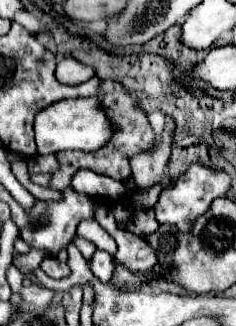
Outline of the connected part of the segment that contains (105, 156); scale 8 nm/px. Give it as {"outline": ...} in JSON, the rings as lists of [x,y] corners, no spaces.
{"outline":[[[115,83],[115,93],[107,93],[101,97],[101,109],[105,111],[105,115],[109,117],[109,121],[113,125],[113,137],[107,141],[107,145],[103,145],[101,149],[97,149],[93,153],[85,153],[85,151],[61,151],[61,153],[57,153],[59,169],[55,169],[51,173],[51,183],[49,183],[51,189],[65,189],[65,185],[69,185],[69,181],[77,169],[91,169],[99,175],[107,175],[107,177],[113,177],[117,181],[127,181],[131,177],[129,159],[137,153],[153,149],[155,137],[153,137],[149,119],[135,105],[133,95],[125,93],[123,85]]]}

